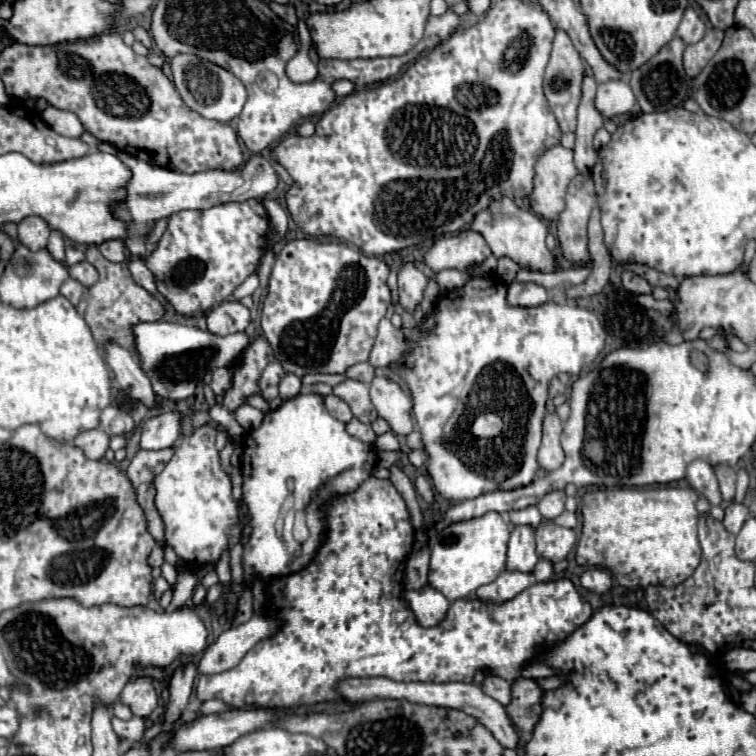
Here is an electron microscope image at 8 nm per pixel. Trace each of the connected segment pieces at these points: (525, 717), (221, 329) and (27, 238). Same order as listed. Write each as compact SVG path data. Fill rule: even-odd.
M516 678L510 684L510 702L506 712L518 732L532 732L538 716L542 714L544 692L530 678Z
M222 302L208 314L208 330L220 336L244 332L250 324L250 310L240 302Z
M26 216L18 222L18 240L28 248L44 248L50 236L50 228L40 216Z

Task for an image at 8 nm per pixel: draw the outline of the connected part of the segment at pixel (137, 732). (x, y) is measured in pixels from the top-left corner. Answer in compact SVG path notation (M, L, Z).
M134 716L132 720L124 722L124 720L118 720L118 718L112 718L112 726L114 726L114 732L120 736L120 738L126 738L128 744L134 744L142 738L144 734L144 722Z

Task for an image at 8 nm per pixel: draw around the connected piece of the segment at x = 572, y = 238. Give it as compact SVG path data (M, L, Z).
M578 174L566 192L566 208L558 218L558 242L564 256L572 262L590 260L586 224L592 206L596 204L594 182L590 174Z

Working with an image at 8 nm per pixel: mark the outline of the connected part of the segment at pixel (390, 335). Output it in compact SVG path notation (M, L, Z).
M382 318L378 324L378 336L370 350L368 362L374 368L382 368L382 366L388 366L394 360L398 360L398 356L402 356L404 352L406 352L404 334L400 332L400 328L394 328L388 318Z

